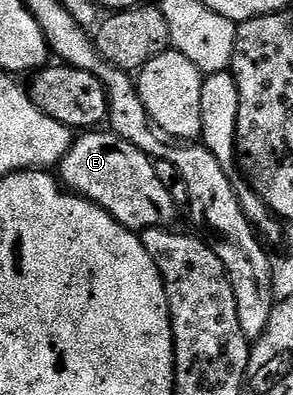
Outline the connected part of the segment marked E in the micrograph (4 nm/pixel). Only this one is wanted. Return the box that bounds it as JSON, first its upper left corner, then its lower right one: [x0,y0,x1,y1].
[59,132,179,231]

